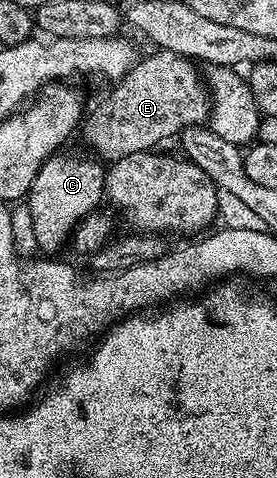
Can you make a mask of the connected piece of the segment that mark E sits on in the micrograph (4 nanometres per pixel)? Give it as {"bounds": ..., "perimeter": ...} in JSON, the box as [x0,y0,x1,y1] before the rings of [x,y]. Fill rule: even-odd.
{"bounds":[85,49,211,163],"perimeter":[[[157,49],[151,53],[153,54],[142,56],[135,62],[131,70],[116,82],[116,88],[107,99],[90,118],[86,118],[85,139],[92,145],[95,151],[93,153],[104,162],[110,163],[131,153],[152,150],[159,145],[161,139],[178,136],[185,127],[202,126],[209,118],[211,100],[200,70],[195,69],[196,64],[185,56],[170,51]]]}

